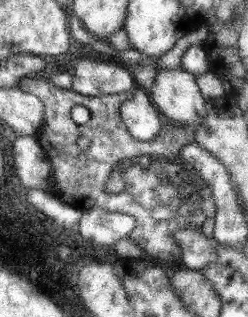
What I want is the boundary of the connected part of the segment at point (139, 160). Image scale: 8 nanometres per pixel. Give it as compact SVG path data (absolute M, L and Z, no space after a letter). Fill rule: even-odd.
M31 74L27 75L25 79L20 79L20 88L27 93L35 94L42 102L43 102L43 115L44 122L38 135L37 141L39 145L43 148L44 156L48 159L50 163L50 179L52 179L52 187L54 187L54 195L62 199L62 201L67 204L71 203L73 208L79 209L81 211L89 210L90 208L101 208L105 211L110 212L121 212L125 215L133 216L135 219L136 227L133 227L133 231L131 233L132 240L141 248L152 255L153 257L158 257L159 259L165 259L167 264L172 263L174 259L180 256L180 248L179 244L177 244L177 240L175 240L174 235L176 231L183 230L192 230L192 229L201 229L202 224L208 218L215 217L215 202L213 202L213 197L211 197L211 189L205 185L205 181L199 177L199 174L188 164L184 163L181 159L178 158L178 151L187 144L193 143L194 141L194 133L197 129L197 126L200 126L204 119L200 119L197 123L187 123L186 125L177 126L177 122L164 122L161 126L160 134L157 135L155 139L150 139L148 142L142 142L141 140L137 140L133 137L125 127L125 124L122 122L122 117L120 114L120 107L123 102L129 101L133 96L135 89L131 89L126 91L123 94L113 94L113 95L97 95L95 97L84 96L83 94L77 93L76 91L64 90L58 87L55 87L49 79L42 75ZM74 105L84 105L90 111L90 120L86 124L76 124L75 121L71 118L71 108ZM80 135L84 135L91 141L91 146L88 150L81 151L79 146L77 146L77 139L79 139Z

